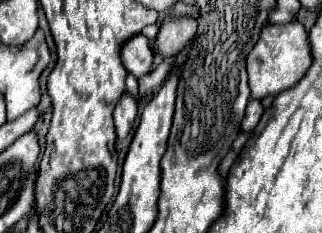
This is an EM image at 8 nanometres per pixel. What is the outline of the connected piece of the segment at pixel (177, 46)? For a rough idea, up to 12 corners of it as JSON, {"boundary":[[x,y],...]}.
{"boundary":[[166,20],[154,56],[176,56],[196,34],[196,20]]}

